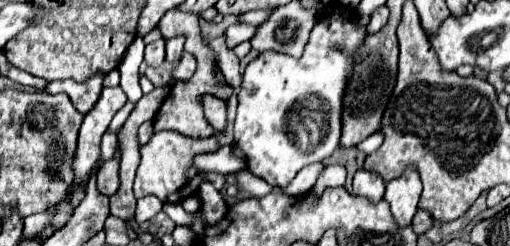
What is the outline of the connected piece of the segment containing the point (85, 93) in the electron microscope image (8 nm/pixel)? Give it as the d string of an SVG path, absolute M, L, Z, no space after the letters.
M97 75L97 77L91 77L89 81L85 83L77 83L77 81L69 81L69 79L63 79L63 81L51 81L47 83L43 89L39 91L45 91L49 95L57 95L57 93L67 93L69 99L73 101L73 105L85 115L89 113L89 109L97 103L97 97L103 89L103 77Z

